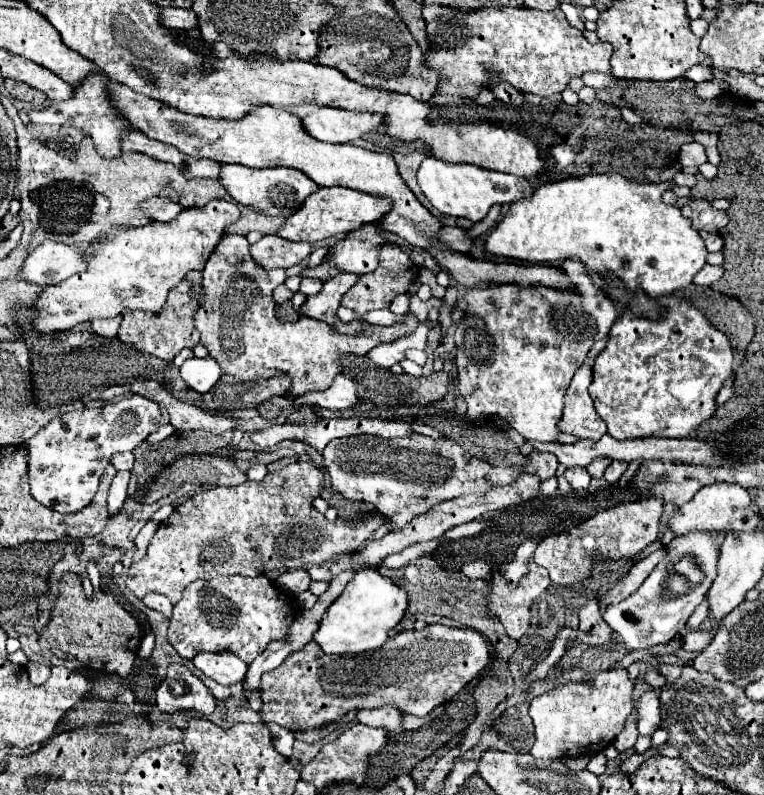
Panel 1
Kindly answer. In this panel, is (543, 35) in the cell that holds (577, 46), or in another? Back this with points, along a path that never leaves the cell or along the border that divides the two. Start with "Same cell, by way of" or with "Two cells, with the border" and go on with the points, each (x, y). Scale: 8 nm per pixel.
Same cell, by way of (560, 42)

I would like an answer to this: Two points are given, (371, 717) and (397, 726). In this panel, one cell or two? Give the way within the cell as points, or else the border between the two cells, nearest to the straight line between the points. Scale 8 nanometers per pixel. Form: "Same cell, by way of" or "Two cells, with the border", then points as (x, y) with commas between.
Same cell, by way of (384, 717)

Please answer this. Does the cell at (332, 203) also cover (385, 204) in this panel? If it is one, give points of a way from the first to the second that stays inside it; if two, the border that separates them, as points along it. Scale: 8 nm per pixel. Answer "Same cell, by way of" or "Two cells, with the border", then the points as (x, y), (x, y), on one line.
Same cell, by way of (358, 203)

